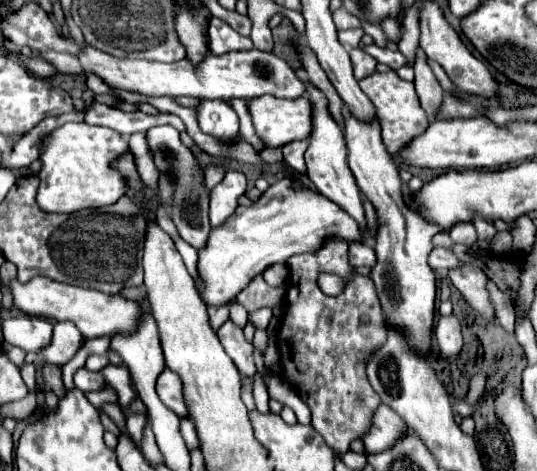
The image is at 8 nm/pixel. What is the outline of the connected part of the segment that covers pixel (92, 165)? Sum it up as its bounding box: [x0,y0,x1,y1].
[36,123,128,213]

